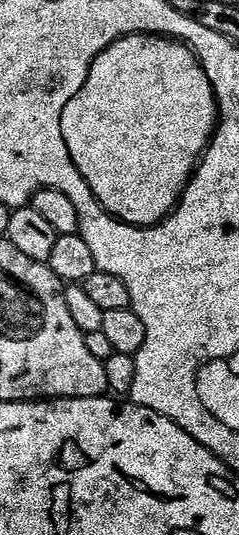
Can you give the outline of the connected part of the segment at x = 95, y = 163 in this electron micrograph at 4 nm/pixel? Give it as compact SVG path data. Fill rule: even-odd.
M131 33L107 45L94 59L94 63L90 63L86 83L82 83L78 95L74 95L68 100L66 107L62 107L60 126L62 139L66 139L66 151L70 151L74 167L78 167L82 179L86 179L90 191L94 191L98 203L102 203L106 212L128 225L157 225L163 217L168 216L176 208L185 183L192 176L192 170L200 160L200 154L207 147L208 140L212 138L212 130L215 129L217 120L216 96L210 87L210 79L206 79L206 71L202 71L191 49L183 41L177 41L175 37L161 37L159 33Z

